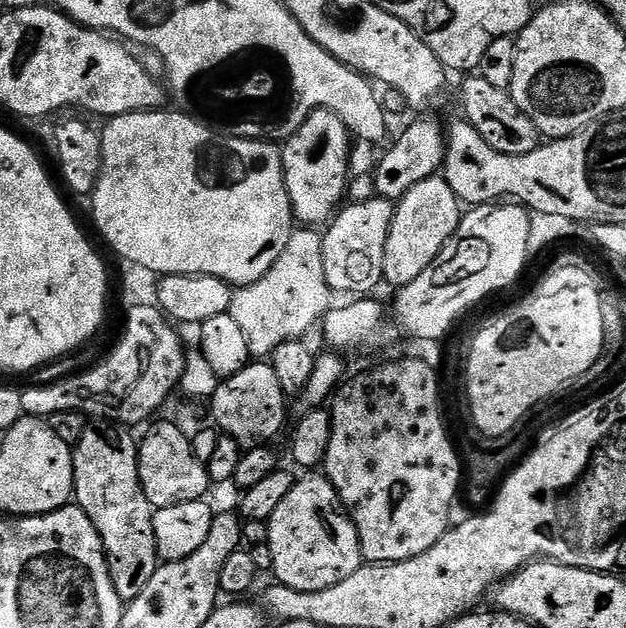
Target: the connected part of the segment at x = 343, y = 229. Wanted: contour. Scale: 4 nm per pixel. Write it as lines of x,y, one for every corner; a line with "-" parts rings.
376,197
360,203
348,202
331,220
322,236
325,281
329,281
332,292
344,291
347,297
367,297
378,283
384,282
385,241
394,216
395,203

